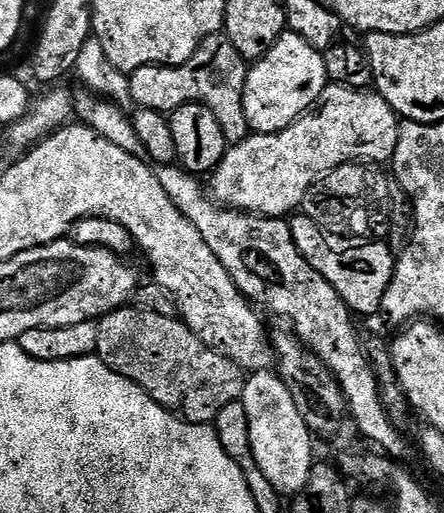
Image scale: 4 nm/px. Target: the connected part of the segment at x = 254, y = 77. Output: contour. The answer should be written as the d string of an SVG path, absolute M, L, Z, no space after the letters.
M289 31L249 66L244 87L244 115L254 133L279 133L317 105L326 90L326 58L303 37Z

